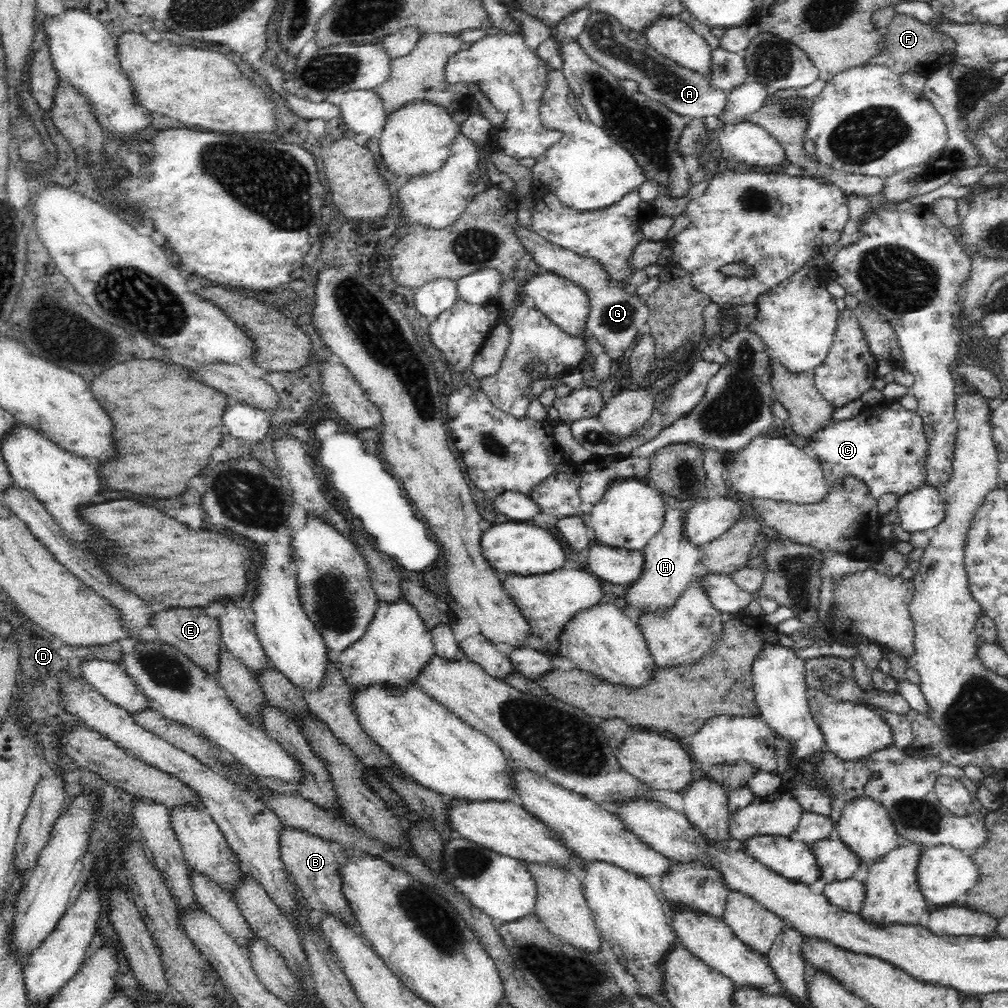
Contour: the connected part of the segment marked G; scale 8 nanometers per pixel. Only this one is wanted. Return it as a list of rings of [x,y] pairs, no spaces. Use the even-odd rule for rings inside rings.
[[[518,223],[518,240],[524,243],[526,253],[530,254],[531,258],[539,265],[539,271],[561,276],[583,288],[591,304],[587,333],[601,344],[606,355],[616,365],[623,363],[624,352],[634,344],[640,328],[647,323],[649,318],[648,305],[640,300],[640,296],[636,294],[636,288],[630,288],[630,285],[626,285],[624,281],[612,281],[610,271],[602,261],[590,257],[590,255],[582,256],[552,244],[520,223]]]

